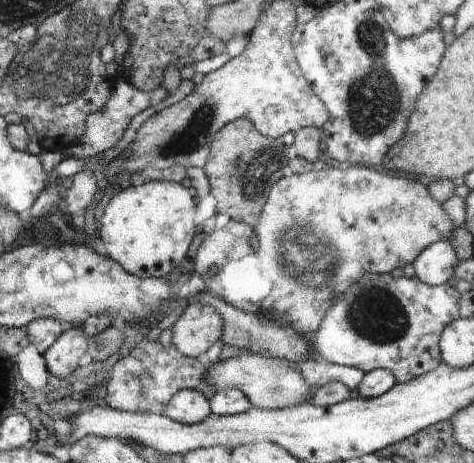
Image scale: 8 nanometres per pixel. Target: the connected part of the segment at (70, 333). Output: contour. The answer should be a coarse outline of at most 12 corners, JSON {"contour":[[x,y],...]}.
{"contour":[[68,326],[44,352],[51,376],[63,383],[79,367],[88,337]]}

